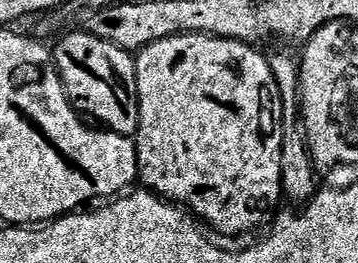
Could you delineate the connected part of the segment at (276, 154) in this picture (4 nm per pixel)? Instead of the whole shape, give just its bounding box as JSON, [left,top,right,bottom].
[133,35,283,235]

